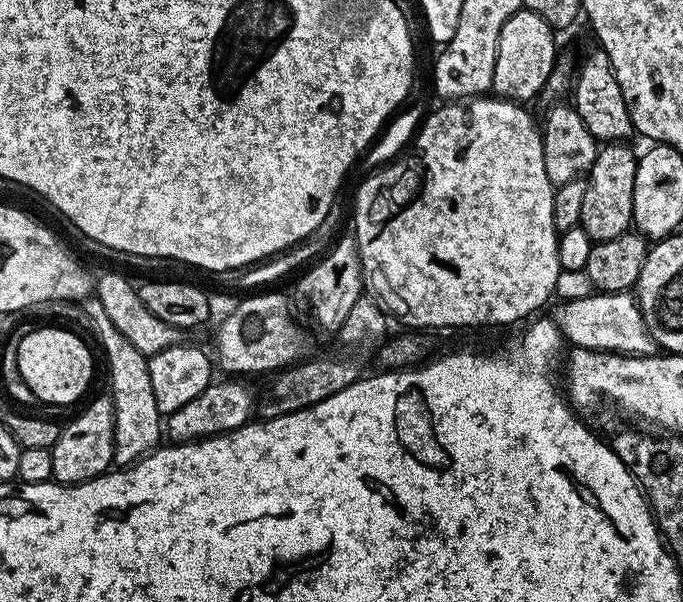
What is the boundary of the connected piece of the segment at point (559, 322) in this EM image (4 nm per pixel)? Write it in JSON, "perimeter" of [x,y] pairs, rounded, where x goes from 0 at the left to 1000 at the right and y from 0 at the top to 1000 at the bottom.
{"perimeter":[[[924,483],[886,485],[849,492],[820,505],[811,520],[816,553],[833,565],[833,573],[861,578],[865,585],[918,588],[922,591],[962,590],[963,573],[946,548],[930,490]]]}

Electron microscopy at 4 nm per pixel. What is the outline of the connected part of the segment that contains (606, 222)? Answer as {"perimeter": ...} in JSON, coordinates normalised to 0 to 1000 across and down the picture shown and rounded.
{"perimeter":[[[914,236],[886,238],[858,289],[848,377],[867,402],[893,402],[893,395],[905,395],[927,377],[928,289],[934,259],[919,243]]]}

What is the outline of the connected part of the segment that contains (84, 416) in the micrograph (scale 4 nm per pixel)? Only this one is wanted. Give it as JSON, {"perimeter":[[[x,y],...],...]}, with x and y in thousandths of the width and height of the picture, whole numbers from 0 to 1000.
{"perimeter":[[[163,663],[138,666],[100,706],[95,703],[85,721],[85,734],[79,734],[75,748],[79,767],[76,797],[89,807],[122,807],[127,797],[142,796],[160,782],[167,771],[167,688]]]}

